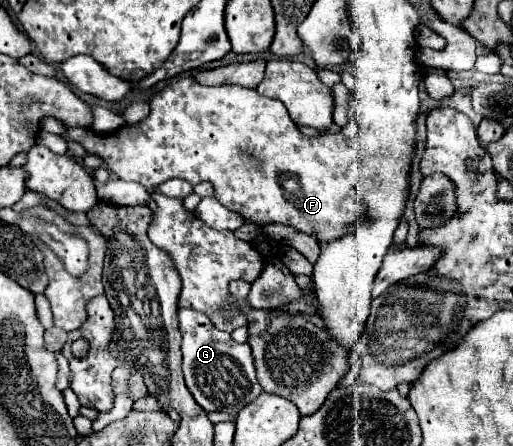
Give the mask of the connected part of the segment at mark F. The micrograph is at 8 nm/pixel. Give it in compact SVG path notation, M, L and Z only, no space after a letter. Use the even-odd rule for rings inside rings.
M186 76L152 98L150 116L134 126L124 124L118 132L110 136L94 134L90 128L68 128L66 140L80 142L88 152L104 158L108 168L120 180L134 180L146 190L172 180L182 178L190 184L208 180L214 186L214 196L222 206L240 214L244 222L258 226L264 224L286 224L296 232L308 234L318 240L320 246L330 240L354 232L370 222L366 202L358 192L358 122L354 110L348 104L348 124L336 134L306 136L290 120L288 110L282 102L264 98L256 90L222 84L222 86L202 86L194 78Z

